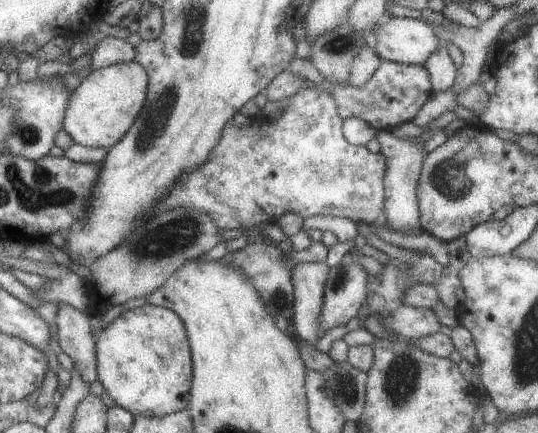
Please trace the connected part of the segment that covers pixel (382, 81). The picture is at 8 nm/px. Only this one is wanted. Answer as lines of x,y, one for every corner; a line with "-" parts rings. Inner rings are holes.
381,60
378,69
364,85
351,86
346,83
336,83
328,90
330,97
334,97
338,115
346,118
362,119
377,131
391,131
414,119
422,105
428,101
432,87
430,76
424,66
406,65
402,63

